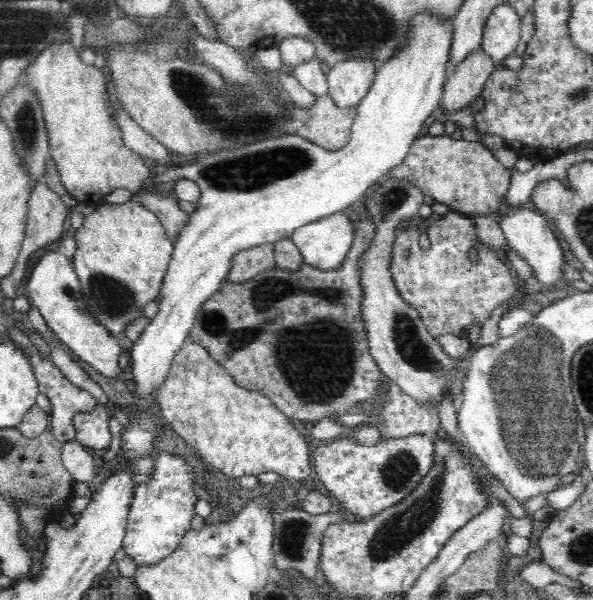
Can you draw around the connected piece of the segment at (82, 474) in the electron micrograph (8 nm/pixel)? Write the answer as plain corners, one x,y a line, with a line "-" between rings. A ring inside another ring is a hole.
76,439
63,443
61,450
61,459
66,470
76,481
87,482
92,486
99,479
97,470
94,466
89,449

